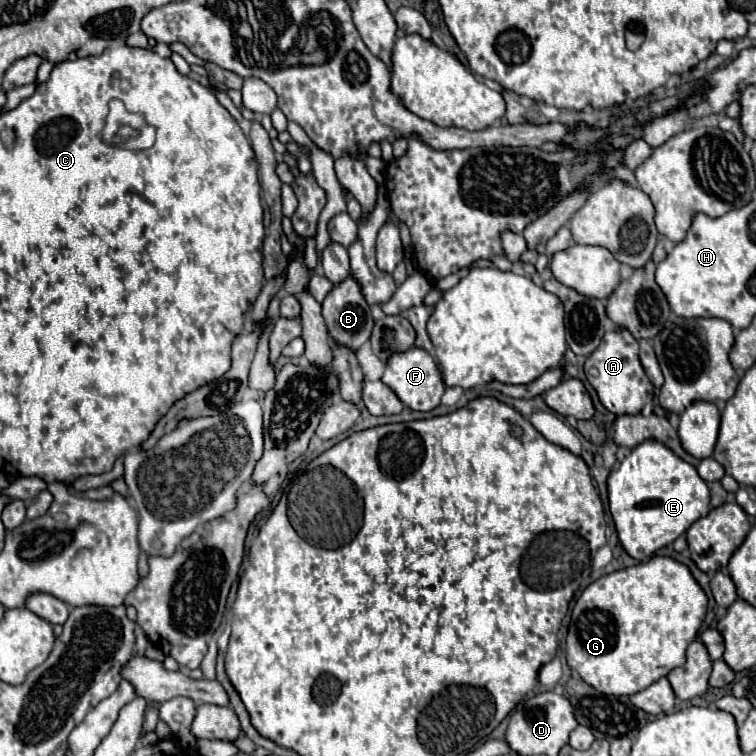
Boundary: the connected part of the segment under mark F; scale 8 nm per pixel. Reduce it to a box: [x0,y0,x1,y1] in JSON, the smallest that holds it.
[382,347,446,411]

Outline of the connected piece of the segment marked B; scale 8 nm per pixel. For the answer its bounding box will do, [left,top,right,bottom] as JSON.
[322,275,374,351]

